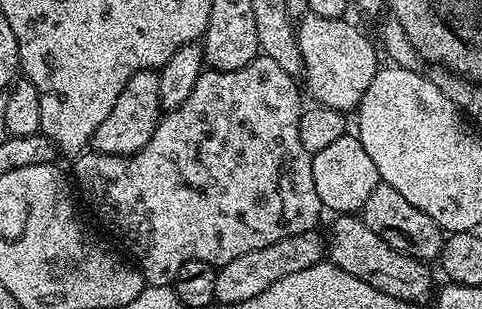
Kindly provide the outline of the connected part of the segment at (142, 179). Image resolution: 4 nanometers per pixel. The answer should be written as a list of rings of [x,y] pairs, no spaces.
[[[259,54],[251,62],[247,62],[247,66],[239,66],[239,70],[231,70],[230,72],[215,72],[212,70],[206,70],[201,73],[199,82],[195,82],[195,90],[191,90],[190,96],[187,98],[187,102],[183,102],[183,106],[179,106],[173,112],[165,112],[162,115],[161,120],[157,124],[157,129],[155,134],[151,134],[151,142],[147,142],[147,146],[143,146],[134,154],[134,156],[108,156],[102,152],[95,152],[92,150],[86,151],[84,154],[78,155],[76,157],[77,165],[73,168],[72,179],[75,181],[77,179],[76,187],[79,189],[81,187],[81,192],[85,195],[85,200],[87,203],[93,207],[93,212],[118,236],[119,239],[125,243],[124,251],[128,253],[130,257],[135,261],[138,268],[141,269],[141,273],[145,275],[146,285],[163,288],[172,285],[173,279],[179,274],[179,266],[183,266],[183,262],[191,262],[192,260],[202,260],[208,264],[214,266],[220,266],[231,262],[231,258],[239,258],[239,254],[247,254],[251,250],[263,250],[263,246],[271,246],[271,242],[279,242],[283,238],[288,236],[294,236],[295,234],[303,234],[304,232],[314,231],[318,227],[317,219],[323,215],[323,209],[321,203],[319,202],[319,194],[315,194],[315,178],[313,177],[313,158],[311,153],[307,150],[303,150],[303,142],[299,142],[299,118],[303,111],[303,103],[301,104],[301,96],[303,97],[302,89],[299,87],[298,81],[287,74],[287,70],[283,70],[283,66],[279,66],[279,62],[275,62],[275,58],[270,56]]]

